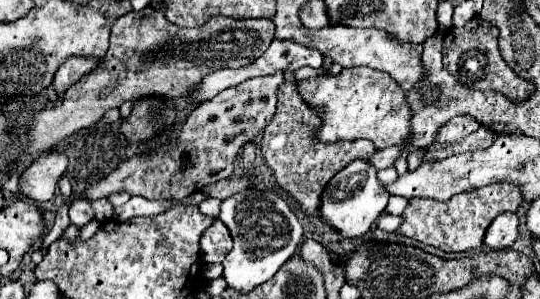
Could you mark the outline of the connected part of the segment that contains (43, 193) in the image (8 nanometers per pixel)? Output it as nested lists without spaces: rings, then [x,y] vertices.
[[[48,151],[42,153],[22,175],[20,175],[20,191],[24,197],[32,201],[48,201],[54,197],[56,185],[64,175],[68,159],[64,153]]]

